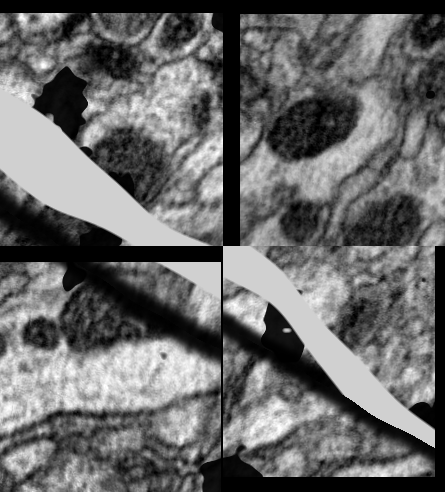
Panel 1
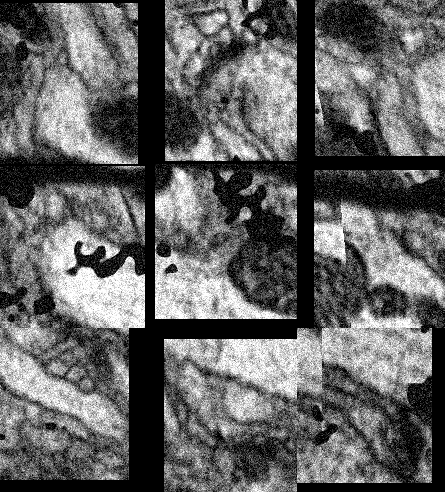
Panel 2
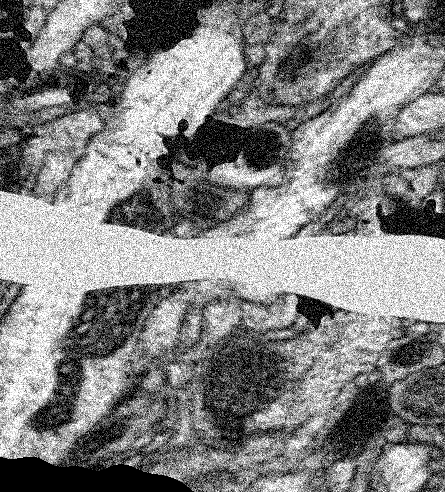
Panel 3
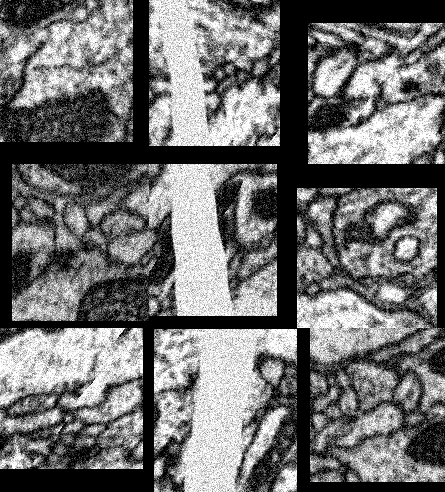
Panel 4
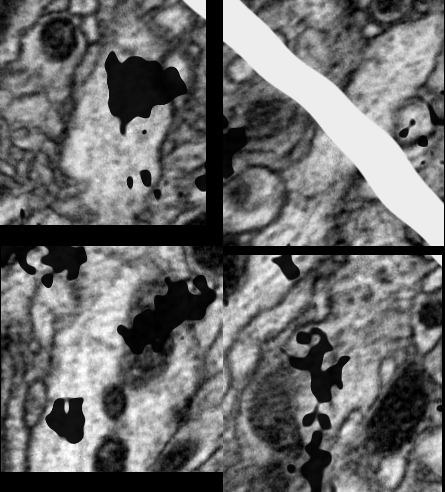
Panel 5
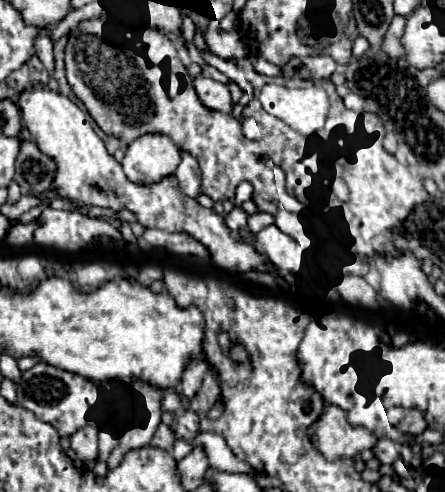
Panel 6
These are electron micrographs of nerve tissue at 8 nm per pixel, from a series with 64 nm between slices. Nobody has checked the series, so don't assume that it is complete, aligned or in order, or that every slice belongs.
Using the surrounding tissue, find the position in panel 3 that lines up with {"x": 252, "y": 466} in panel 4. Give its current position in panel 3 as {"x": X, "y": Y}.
{"x": 15, "y": 103}

